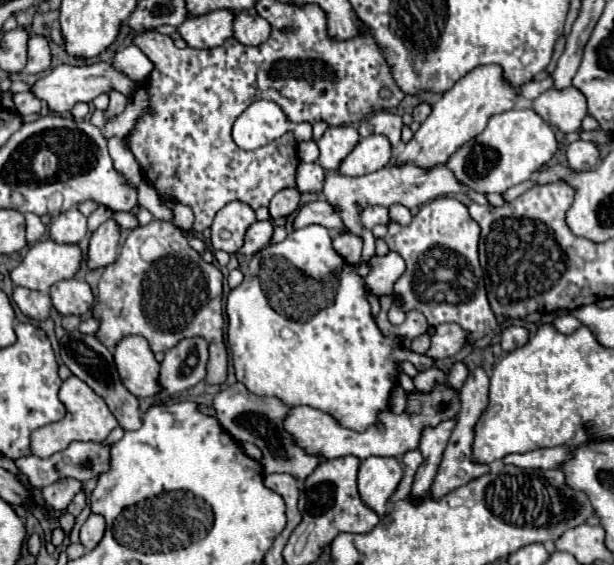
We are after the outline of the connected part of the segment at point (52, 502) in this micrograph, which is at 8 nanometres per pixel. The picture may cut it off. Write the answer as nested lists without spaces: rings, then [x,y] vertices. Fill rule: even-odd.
[[[57,480],[55,484],[43,488],[41,496],[49,508],[53,508],[55,512],[63,512],[63,510],[67,510],[69,502],[81,488],[83,488],[83,484],[79,484],[77,480]]]

